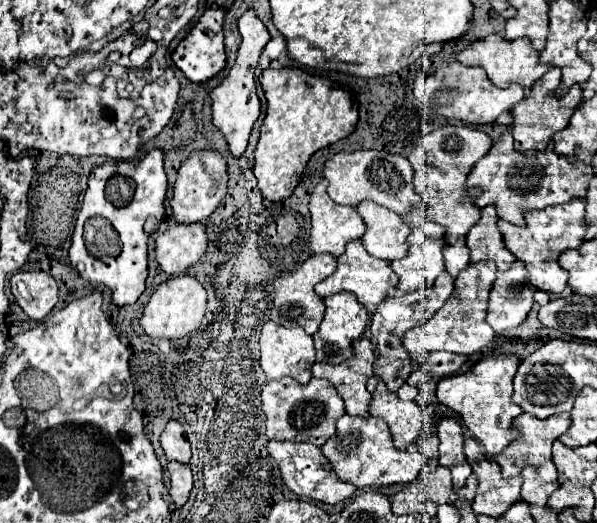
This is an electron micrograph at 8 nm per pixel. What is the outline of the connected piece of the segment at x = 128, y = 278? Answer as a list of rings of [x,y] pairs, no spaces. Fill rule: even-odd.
[[[154,148],[144,158],[128,160],[128,162],[114,162],[114,172],[110,178],[98,178],[96,170],[88,178],[88,190],[82,200],[82,208],[76,218],[76,230],[72,236],[70,246],[70,264],[76,264],[76,270],[80,276],[88,282],[106,284],[112,290],[112,300],[116,306],[128,306],[138,300],[138,296],[144,292],[146,282],[146,268],[148,268],[148,234],[144,232],[144,224],[148,216],[162,218],[164,216],[164,196],[166,196],[166,172],[164,172],[164,160],[162,150]],[[90,216],[104,216],[110,220],[112,226],[116,226],[116,232],[122,240],[122,252],[116,258],[110,258],[110,262],[102,262],[88,254],[84,238],[82,238],[82,226]]]

